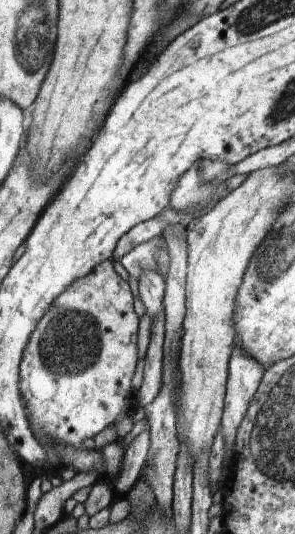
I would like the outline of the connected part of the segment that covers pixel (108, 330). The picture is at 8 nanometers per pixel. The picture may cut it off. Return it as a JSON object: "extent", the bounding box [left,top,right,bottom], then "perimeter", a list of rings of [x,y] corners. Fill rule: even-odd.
{"extent":[23,259,137,468],"perimeter":[[[112,259],[103,261],[101,265],[93,269],[93,272],[87,274],[86,277],[79,278],[73,282],[70,288],[59,294],[56,302],[47,309],[41,320],[38,322],[37,328],[31,333],[31,346],[26,346],[26,352],[23,353],[23,402],[27,410],[27,417],[30,421],[31,429],[35,433],[35,437],[46,448],[47,455],[50,456],[51,465],[56,468],[61,464],[61,460],[57,458],[55,450],[53,450],[53,442],[63,442],[79,448],[85,440],[97,436],[105,426],[115,424],[119,418],[125,416],[125,408],[131,404],[131,378],[135,372],[135,364],[137,364],[137,314],[133,310],[133,294],[129,284],[113,270]]]}

